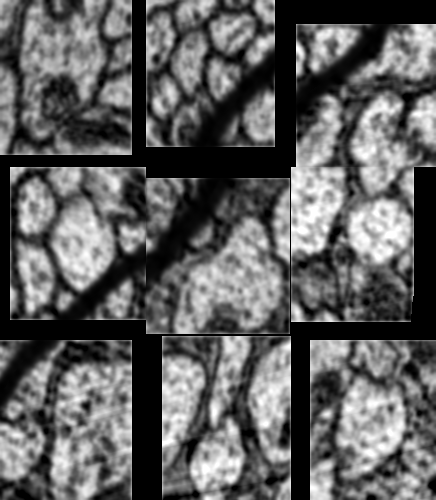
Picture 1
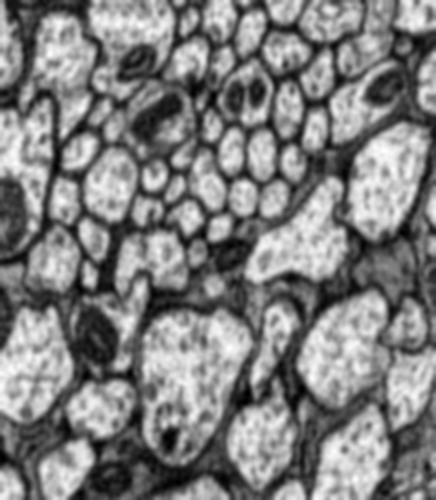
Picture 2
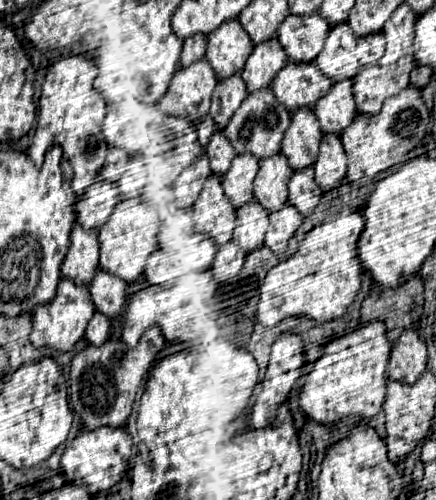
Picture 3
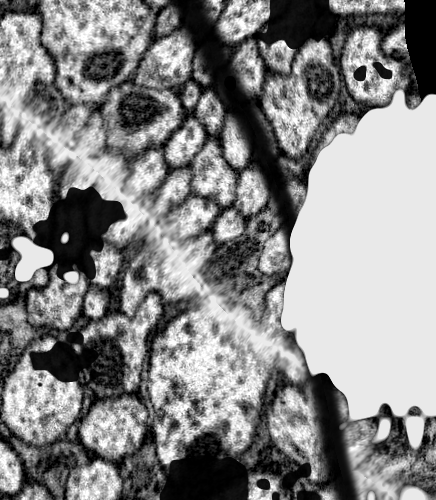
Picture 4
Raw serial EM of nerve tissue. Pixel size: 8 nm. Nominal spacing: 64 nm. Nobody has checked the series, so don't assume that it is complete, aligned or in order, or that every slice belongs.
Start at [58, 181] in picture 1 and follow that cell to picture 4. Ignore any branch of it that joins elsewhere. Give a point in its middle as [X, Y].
[91, 138]

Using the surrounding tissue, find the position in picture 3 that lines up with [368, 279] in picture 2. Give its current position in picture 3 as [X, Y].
[372, 318]

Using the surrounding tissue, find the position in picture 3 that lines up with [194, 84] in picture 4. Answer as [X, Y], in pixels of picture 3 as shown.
[209, 118]

